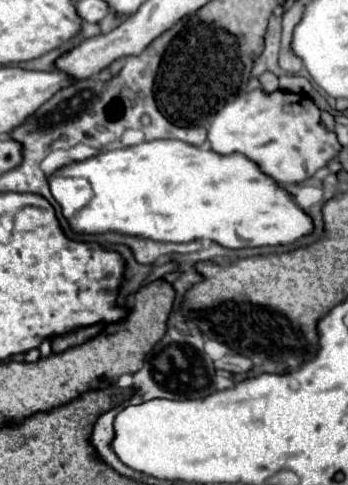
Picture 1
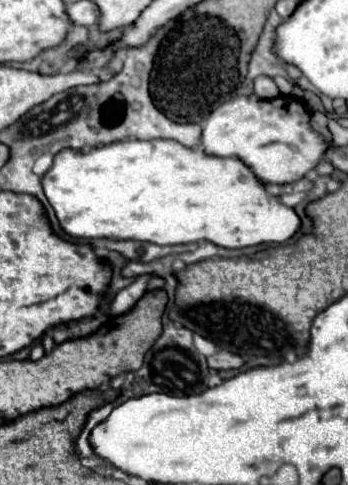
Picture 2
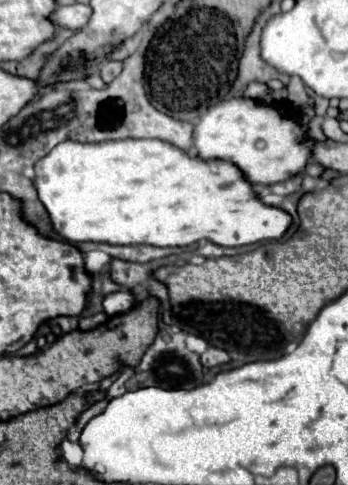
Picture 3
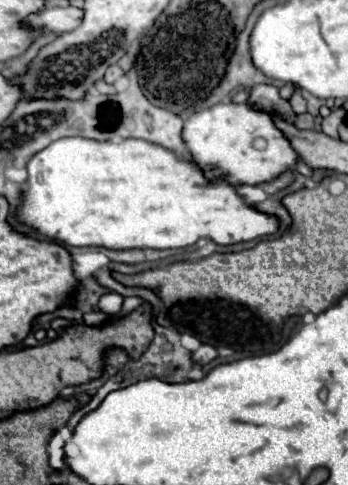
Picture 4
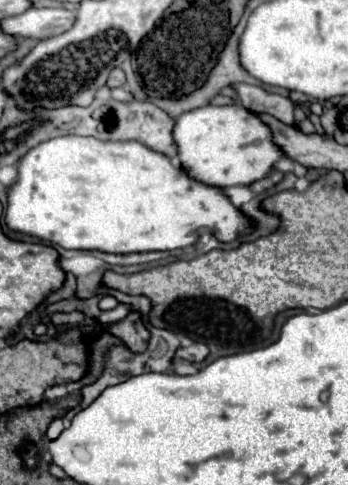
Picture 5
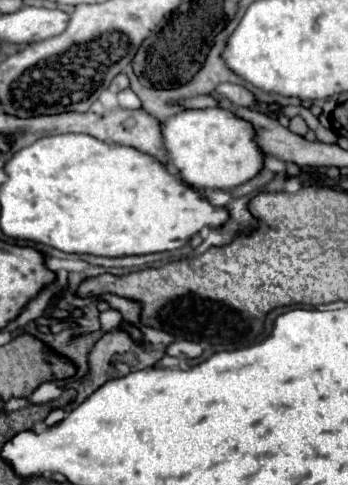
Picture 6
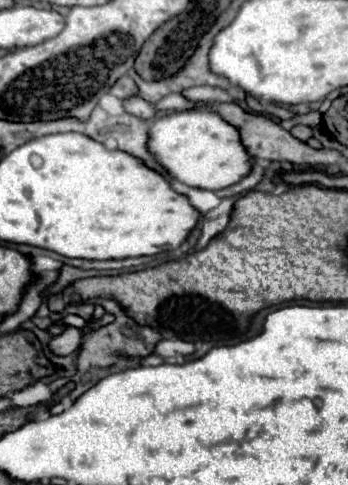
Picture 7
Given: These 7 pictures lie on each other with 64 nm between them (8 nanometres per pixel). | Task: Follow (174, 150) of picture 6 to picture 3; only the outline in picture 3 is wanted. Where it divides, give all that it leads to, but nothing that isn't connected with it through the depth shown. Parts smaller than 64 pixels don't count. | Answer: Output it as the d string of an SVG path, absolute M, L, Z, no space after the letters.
M230 98L224 100L216 106L212 106L200 120L194 124L194 148L200 158L210 160L210 158L220 158L220 160L230 160L234 162L252 184L276 184L284 182L296 174L302 174L308 160L312 158L312 152L300 144L300 136L308 136L306 130L300 126L296 112L288 102L278 102L278 104L262 104L254 98Z

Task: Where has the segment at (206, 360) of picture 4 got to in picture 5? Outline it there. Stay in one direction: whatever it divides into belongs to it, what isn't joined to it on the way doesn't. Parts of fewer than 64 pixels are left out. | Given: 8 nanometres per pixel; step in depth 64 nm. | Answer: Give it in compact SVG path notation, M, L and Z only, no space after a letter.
M192 344L188 348L180 348L176 354L188 362L204 362L206 356L210 354L210 350L206 344Z

